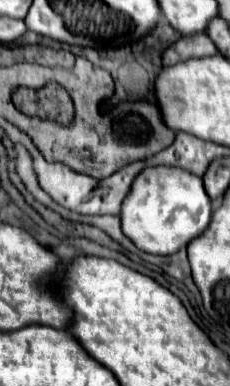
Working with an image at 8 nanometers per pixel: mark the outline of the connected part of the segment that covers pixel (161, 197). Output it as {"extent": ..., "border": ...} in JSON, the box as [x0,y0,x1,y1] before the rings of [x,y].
{"extent":[121,166,211,256],"border":[[[149,166],[135,176],[127,200],[121,208],[121,230],[123,234],[143,252],[169,256],[179,248],[187,246],[199,236],[211,220],[211,200],[203,188],[199,176],[183,172],[183,168]]]}

